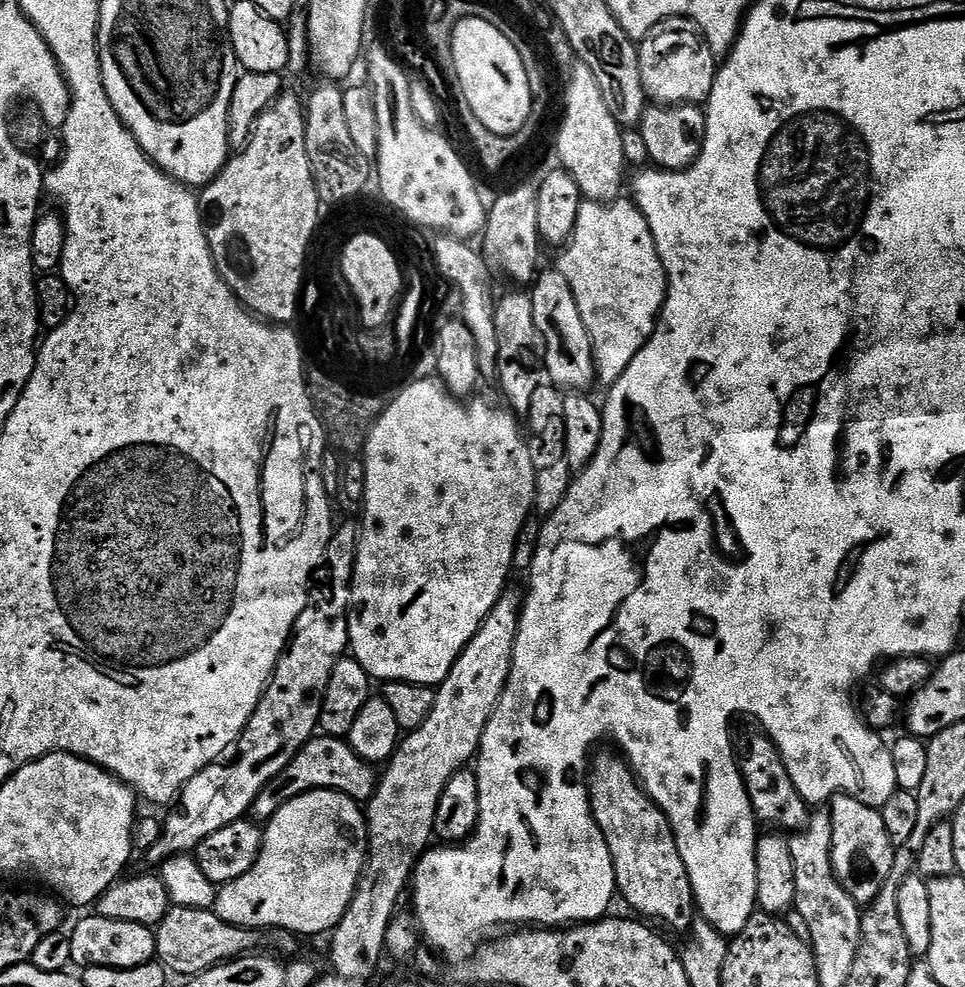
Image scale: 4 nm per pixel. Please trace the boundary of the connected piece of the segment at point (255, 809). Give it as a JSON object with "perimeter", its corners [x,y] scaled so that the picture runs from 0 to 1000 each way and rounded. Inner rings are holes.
{"perimeter":[[[332,744],[319,751],[319,755],[304,768],[301,776],[292,780],[292,784],[280,788],[280,792],[261,814],[259,827],[262,832],[277,833],[282,830],[283,825],[289,823],[292,816],[331,798],[362,806],[366,813],[380,813],[385,810],[391,793],[391,779],[380,774],[371,764],[367,764],[360,749]]]}

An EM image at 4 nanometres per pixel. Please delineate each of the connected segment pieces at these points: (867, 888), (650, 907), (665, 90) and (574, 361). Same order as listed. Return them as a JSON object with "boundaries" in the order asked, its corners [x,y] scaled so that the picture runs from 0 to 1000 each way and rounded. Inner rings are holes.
{"boundaries":[[[[863,806],[860,812],[862,825],[862,876],[867,894],[885,910],[885,914],[898,918],[910,910],[910,902],[918,898],[924,878],[928,872],[928,859],[918,845],[918,836],[914,833],[909,820],[889,813],[884,806]]],[[[637,761],[621,762],[612,771],[607,793],[613,824],[624,841],[624,849],[628,849],[630,868],[636,873],[641,911],[647,911],[660,929],[672,934],[681,932],[712,945],[719,935],[717,899],[694,833],[688,822],[673,811],[646,765]]],[[[696,16],[676,27],[662,42],[661,63],[668,98],[680,107],[728,106],[736,99],[744,72],[744,58],[736,51],[734,41],[710,16]]],[[[572,270],[556,275],[550,289],[551,313],[553,314],[553,330],[564,348],[564,376],[567,384],[572,385],[583,395],[609,395],[612,389],[619,388],[618,364],[613,354],[613,343],[603,326],[603,318],[599,318],[599,306],[595,306],[595,294],[591,294],[591,286],[580,277],[579,271]]]]}

